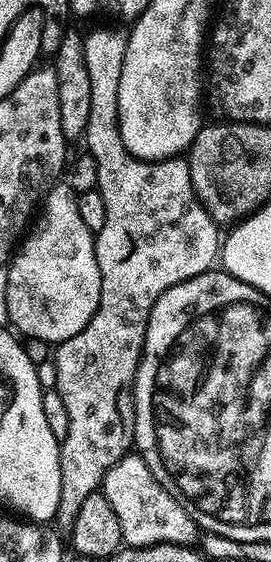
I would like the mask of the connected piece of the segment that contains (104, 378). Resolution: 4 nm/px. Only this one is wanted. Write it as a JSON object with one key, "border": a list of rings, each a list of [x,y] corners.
{"border":[[[96,27],[89,35],[88,33],[85,34],[83,40],[86,68],[90,75],[90,119],[89,124],[86,125],[82,139],[84,143],[88,142],[88,147],[86,147],[87,154],[92,155],[94,161],[98,165],[96,190],[99,191],[102,197],[102,205],[106,205],[106,221],[102,221],[102,229],[95,232],[94,235],[96,241],[96,256],[98,257],[98,273],[102,277],[102,297],[100,298],[100,304],[94,313],[94,317],[90,317],[86,329],[82,329],[82,333],[74,333],[74,337],[70,337],[66,341],[59,343],[54,351],[54,363],[56,359],[56,383],[54,383],[54,390],[60,394],[62,401],[65,402],[66,413],[70,413],[70,429],[60,444],[62,497],[60,498],[55,518],[55,522],[57,524],[61,523],[64,529],[71,528],[73,521],[78,517],[78,509],[82,509],[82,504],[86,502],[86,497],[95,495],[101,490],[104,474],[107,473],[123,455],[127,455],[133,450],[134,440],[136,438],[136,374],[139,371],[140,354],[144,351],[147,325],[156,302],[162,297],[162,293],[166,293],[166,289],[170,289],[182,281],[186,281],[190,277],[198,277],[204,271],[213,270],[215,263],[212,262],[217,262],[222,246],[221,228],[210,217],[210,213],[206,213],[206,209],[200,204],[199,197],[194,193],[194,185],[190,181],[190,169],[188,168],[187,158],[173,157],[171,159],[158,159],[155,161],[139,159],[129,153],[126,149],[126,145],[122,141],[120,122],[118,121],[118,77],[122,77],[122,61],[126,57],[126,45],[128,44],[127,34],[125,34],[123,30],[120,32],[116,27]]]}

